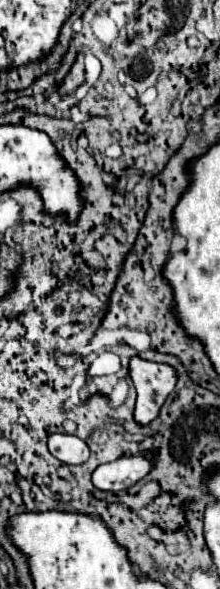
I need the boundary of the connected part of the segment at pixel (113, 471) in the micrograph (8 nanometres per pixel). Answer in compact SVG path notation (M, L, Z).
M143 454L119 458L109 464L101 464L93 470L91 482L97 490L103 492L121 492L131 488L137 480L141 480L153 468L153 460Z

